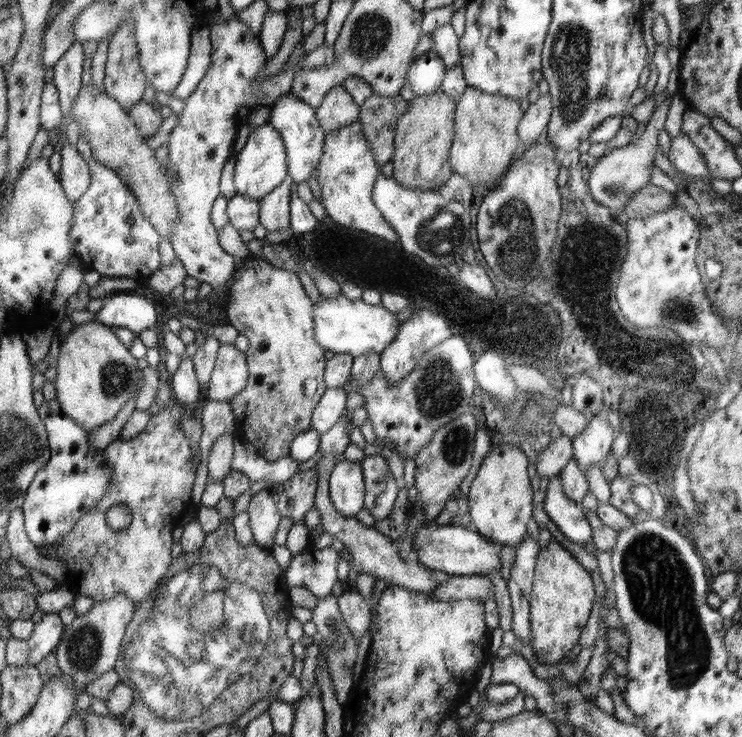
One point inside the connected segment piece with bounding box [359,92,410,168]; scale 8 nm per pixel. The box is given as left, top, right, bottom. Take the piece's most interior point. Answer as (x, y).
(379, 115)

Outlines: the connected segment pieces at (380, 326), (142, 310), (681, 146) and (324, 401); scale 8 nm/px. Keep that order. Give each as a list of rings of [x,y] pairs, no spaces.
[[[342,292],[334,299],[323,298],[320,303],[316,303],[316,342],[335,354],[348,354],[352,358],[372,353],[380,355],[396,339],[398,331],[400,322],[396,320],[394,313],[388,312],[381,305],[372,306],[362,300],[351,300],[344,297]]]
[[[118,292],[106,296],[104,306],[96,313],[96,320],[110,328],[126,328],[138,336],[140,332],[156,327],[160,316],[148,298]]]
[[[683,132],[672,136],[668,158],[683,174],[705,181],[713,178],[703,152]]]
[[[343,387],[328,388],[315,406],[311,429],[320,434],[329,433],[346,412],[346,399]]]

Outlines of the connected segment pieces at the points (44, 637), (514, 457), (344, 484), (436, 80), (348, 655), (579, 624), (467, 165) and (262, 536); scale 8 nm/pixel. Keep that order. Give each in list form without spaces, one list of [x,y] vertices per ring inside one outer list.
[[[44,613],[42,620],[35,624],[33,633],[27,640],[28,665],[35,666],[48,654],[55,652],[62,640],[64,627],[59,613]]]
[[[502,444],[494,448],[494,451],[490,451],[471,482],[467,499],[472,526],[485,539],[492,543],[500,542],[503,546],[517,546],[519,542],[523,542],[527,536],[528,522],[532,520],[532,488],[530,488],[530,478],[528,478],[528,457],[523,448],[512,446],[512,444]]]
[[[343,458],[334,465],[329,476],[329,495],[336,510],[356,517],[366,507],[366,478],[360,463]]]
[[[430,50],[416,57],[415,64],[408,70],[408,83],[416,96],[434,94],[441,89],[446,71],[440,56]]]
[[[332,593],[324,598],[318,598],[317,605],[312,610],[311,621],[316,625],[315,640],[320,643],[322,648],[322,658],[327,658],[327,669],[331,674],[331,679],[336,691],[338,702],[343,705],[350,694],[354,681],[352,680],[352,670],[354,668],[354,660],[356,659],[356,642],[355,638],[350,634],[350,630],[346,626],[341,612],[337,597]]]
[[[553,538],[548,546],[541,547],[535,566],[532,596],[529,598],[531,646],[538,662],[557,664],[578,644],[596,597],[590,574],[570,552]]]
[[[466,86],[455,110],[455,140],[450,156],[454,173],[463,176],[472,186],[502,179],[520,144],[519,134],[516,134],[520,118],[523,118],[520,102],[500,94],[484,94],[474,87]]]
[[[262,489],[255,493],[246,512],[249,514],[249,525],[253,532],[255,543],[271,548],[274,544],[274,536],[281,518],[271,491]]]

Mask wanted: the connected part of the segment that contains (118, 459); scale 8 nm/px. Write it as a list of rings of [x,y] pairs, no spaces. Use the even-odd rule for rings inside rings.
[[[143,382],[134,388],[135,394],[114,421],[104,423],[104,426],[88,433],[91,445],[104,450],[105,461],[113,466],[113,478],[100,506],[96,505],[80,518],[63,540],[40,545],[47,548],[47,552],[42,552],[42,555],[66,564],[66,579],[75,594],[89,596],[94,603],[125,594],[136,609],[140,608],[142,600],[158,586],[160,578],[171,567],[170,546],[174,540],[170,532],[180,516],[170,514],[186,512],[196,478],[189,440],[178,426],[186,409],[180,403],[160,409],[158,414],[151,416],[146,429],[138,437],[119,439],[121,429],[136,409],[135,399],[142,386]],[[115,504],[128,506],[132,513],[132,523],[125,529],[114,530],[106,523],[108,508]]]

